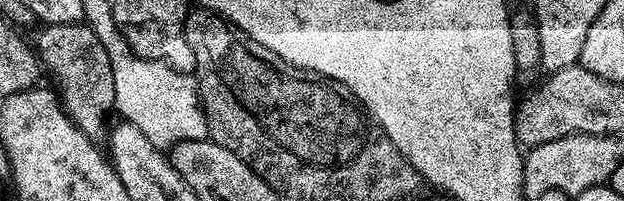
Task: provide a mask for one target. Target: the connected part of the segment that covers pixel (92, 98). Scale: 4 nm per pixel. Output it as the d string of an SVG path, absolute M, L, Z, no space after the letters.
M86 23L77 25L47 25L44 33L39 37L37 53L41 58L42 64L51 68L51 73L55 76L55 81L59 84L57 88L61 104L67 110L67 116L71 122L77 126L85 136L92 139L99 139L99 136L106 134L107 116L116 108L114 95L114 75L113 67L110 65L109 55L98 41L97 35Z

